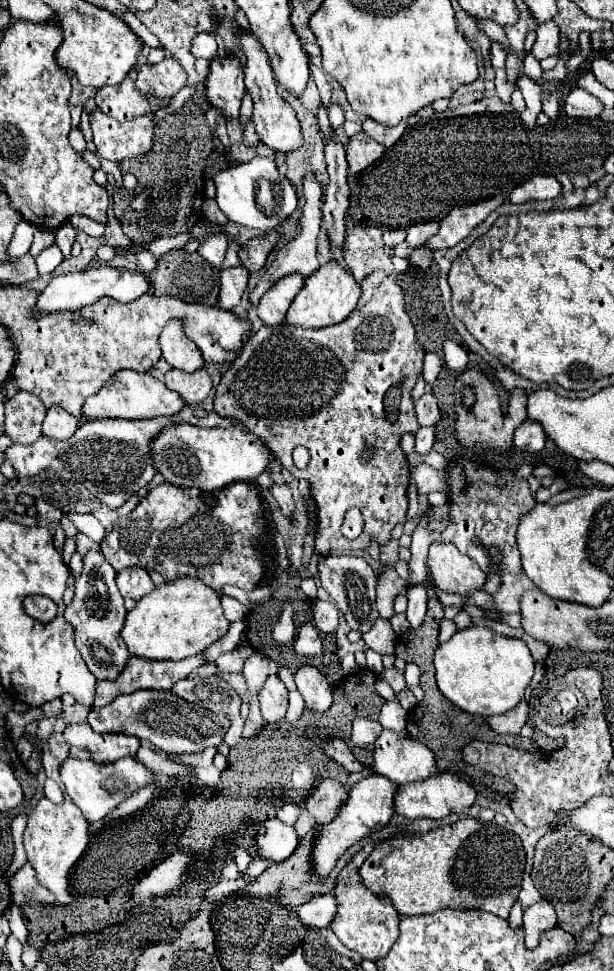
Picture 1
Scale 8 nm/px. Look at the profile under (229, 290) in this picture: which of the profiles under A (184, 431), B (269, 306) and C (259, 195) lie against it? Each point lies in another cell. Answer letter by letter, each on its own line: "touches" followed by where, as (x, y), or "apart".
A: apart
B: apart
C: apart

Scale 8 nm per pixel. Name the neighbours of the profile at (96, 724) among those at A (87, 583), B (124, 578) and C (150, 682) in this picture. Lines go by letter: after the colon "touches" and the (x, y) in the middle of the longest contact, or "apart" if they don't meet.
A: apart
B: apart
C: touches (128, 693)

